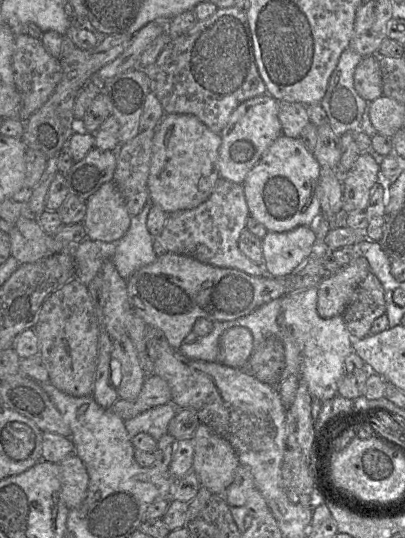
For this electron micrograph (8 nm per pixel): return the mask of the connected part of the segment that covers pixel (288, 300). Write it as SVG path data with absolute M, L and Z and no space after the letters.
M317 287L283 295L270 301L250 314L231 321L213 322L213 330L193 343L183 343L179 352L190 359L219 362L219 340L221 335L235 326L246 327L253 336L253 344L260 344L269 336L277 337L283 344L285 366L280 381L290 375L299 374L312 398L320 402L330 400L338 394L338 385L346 374L344 362L354 352L350 335L342 316L322 318L317 312Z

